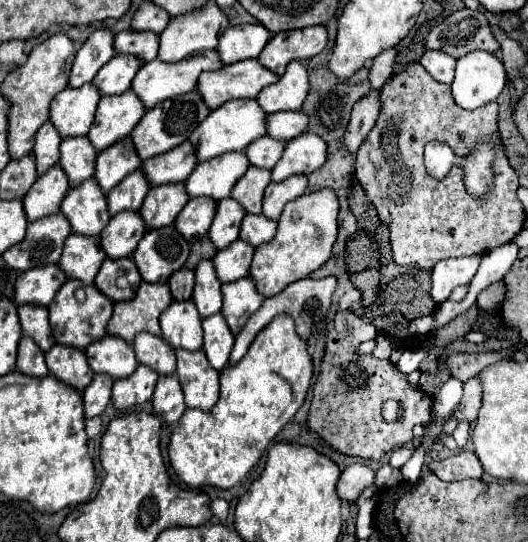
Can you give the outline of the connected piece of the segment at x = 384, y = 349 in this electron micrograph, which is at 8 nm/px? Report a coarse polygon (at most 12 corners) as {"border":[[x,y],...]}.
{"border":[[377,336],[373,356],[389,360],[391,346],[385,336]]}

